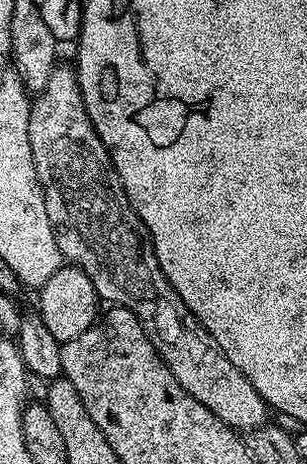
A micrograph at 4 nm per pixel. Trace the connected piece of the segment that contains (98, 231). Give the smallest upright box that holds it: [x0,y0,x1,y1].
[28,64,268,432]

